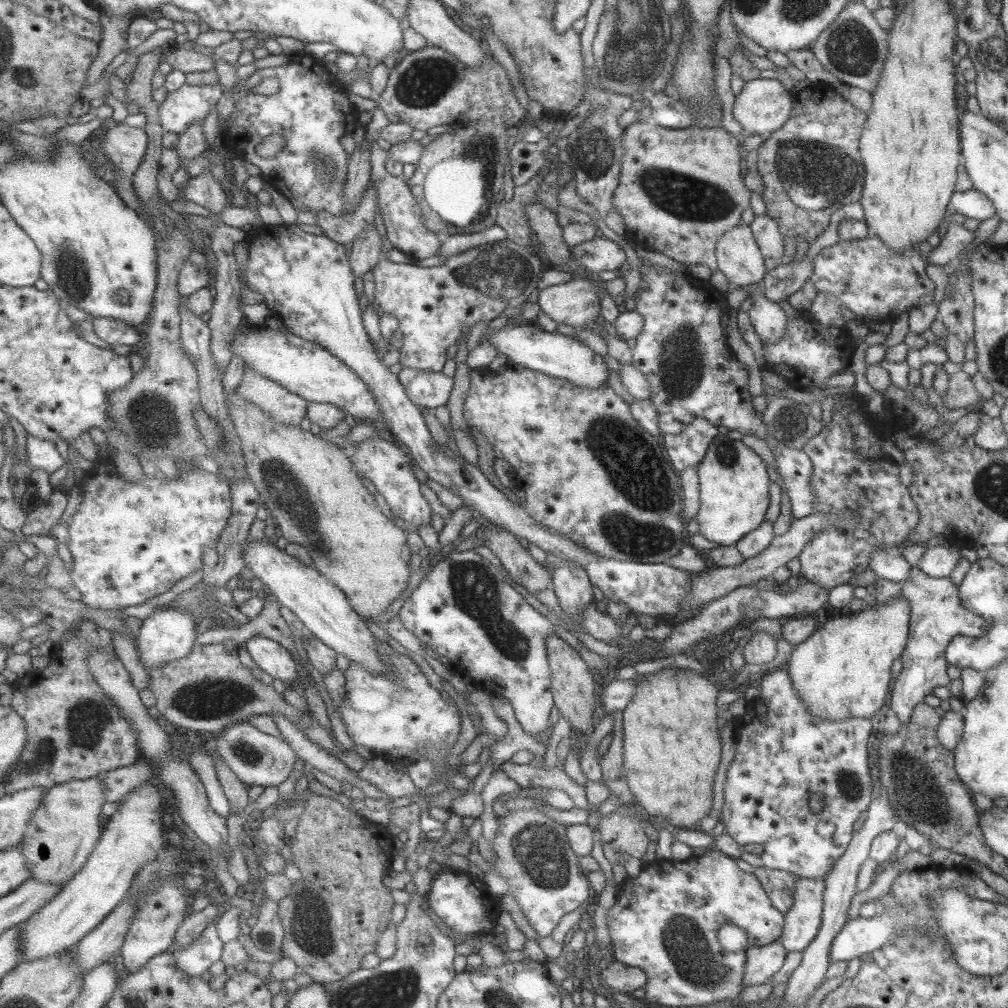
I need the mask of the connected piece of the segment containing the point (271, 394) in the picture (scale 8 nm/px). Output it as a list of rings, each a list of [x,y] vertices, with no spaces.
[[[251,366],[245,367],[244,377],[235,392],[249,399],[249,403],[267,410],[277,423],[297,426],[308,415],[310,402],[307,399],[265,378]]]

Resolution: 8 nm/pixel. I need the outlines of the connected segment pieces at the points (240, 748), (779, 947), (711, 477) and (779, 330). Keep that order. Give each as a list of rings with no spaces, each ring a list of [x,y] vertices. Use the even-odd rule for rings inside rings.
[[[248,720],[229,726],[227,731],[221,732],[218,737],[216,752],[233,769],[233,772],[248,785],[279,786],[291,776],[291,772],[297,764],[299,756],[283,736],[273,736],[261,732]]]
[[[779,940],[745,948],[746,965],[743,970],[743,988],[766,983],[783,964],[786,950]]]
[[[718,433],[696,466],[699,509],[695,516],[698,533],[722,546],[734,545],[763,520],[769,504],[769,476],[765,463],[739,440]]]
[[[760,293],[752,296],[747,313],[751,326],[762,344],[765,340],[773,344],[785,334],[788,312],[781,303],[773,302]]]

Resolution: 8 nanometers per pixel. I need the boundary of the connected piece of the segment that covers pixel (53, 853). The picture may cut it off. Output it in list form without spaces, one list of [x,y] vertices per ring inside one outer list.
[[[105,774],[60,783],[50,788],[25,834],[23,854],[33,880],[63,886],[89,862],[103,832],[103,806],[107,802]]]

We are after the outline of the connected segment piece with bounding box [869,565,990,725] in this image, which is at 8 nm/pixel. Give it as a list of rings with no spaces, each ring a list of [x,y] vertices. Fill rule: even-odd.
[[[913,565],[909,571],[909,578],[903,582],[891,582],[885,578],[878,578],[869,588],[873,588],[871,594],[875,598],[876,604],[883,604],[888,600],[894,598],[904,598],[909,607],[908,630],[909,636],[907,644],[898,656],[902,667],[893,682],[891,688],[891,698],[889,700],[889,707],[895,712],[900,724],[905,724],[910,717],[912,708],[919,703],[923,703],[923,699],[932,693],[936,686],[948,686],[950,683],[949,676],[945,673],[948,662],[944,657],[944,650],[951,641],[953,636],[962,635],[965,637],[978,638],[986,634],[990,627],[985,623],[985,619],[978,614],[975,614],[960,605],[958,599],[957,585],[954,585],[949,580],[949,577],[930,577],[927,576],[917,565]]]

